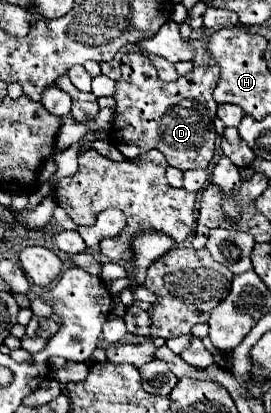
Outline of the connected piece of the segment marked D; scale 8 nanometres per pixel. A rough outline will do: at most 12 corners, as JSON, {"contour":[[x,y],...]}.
{"contour":[[127,52],[111,144],[207,168],[221,68],[163,82]]}

